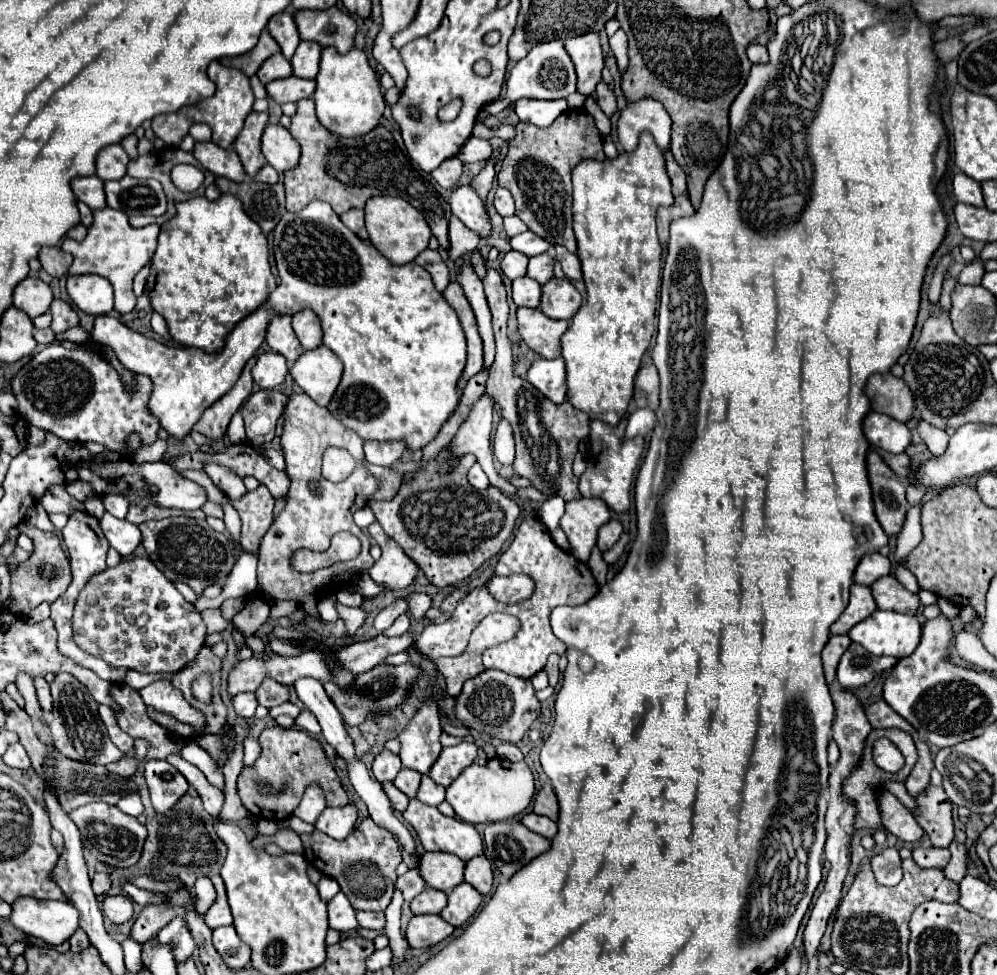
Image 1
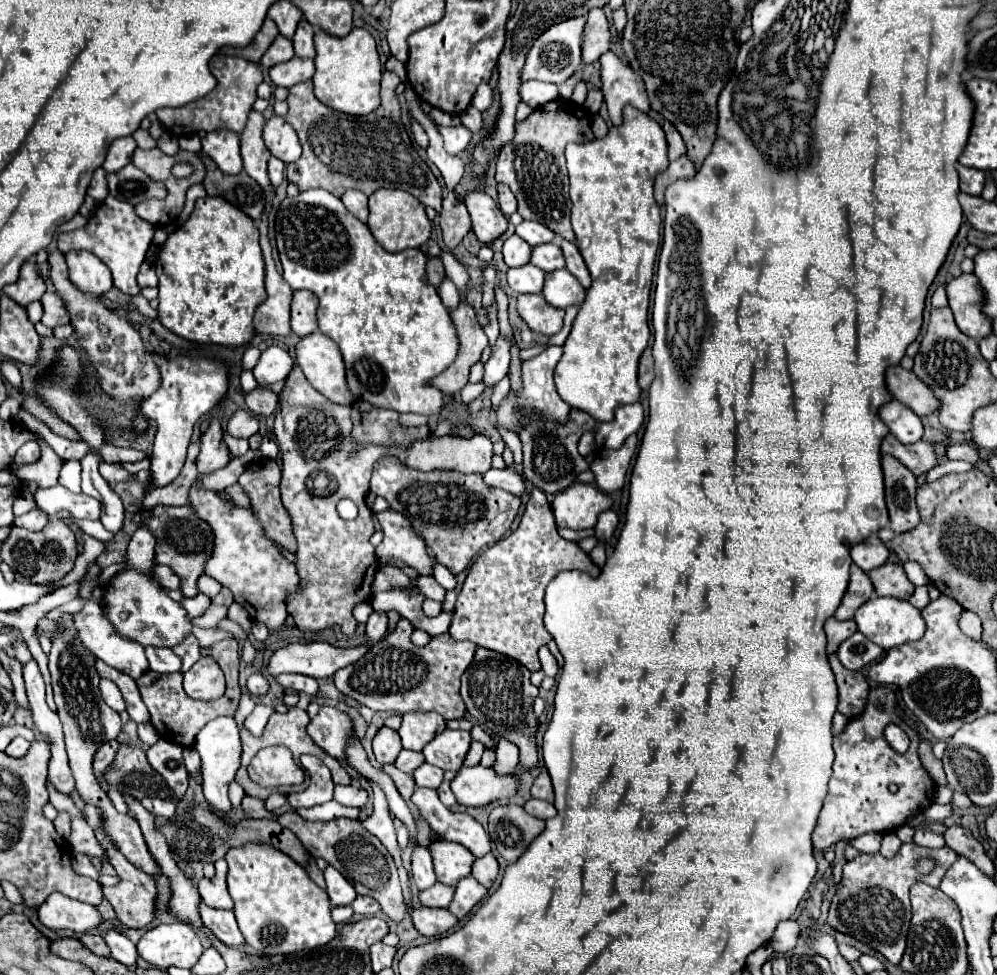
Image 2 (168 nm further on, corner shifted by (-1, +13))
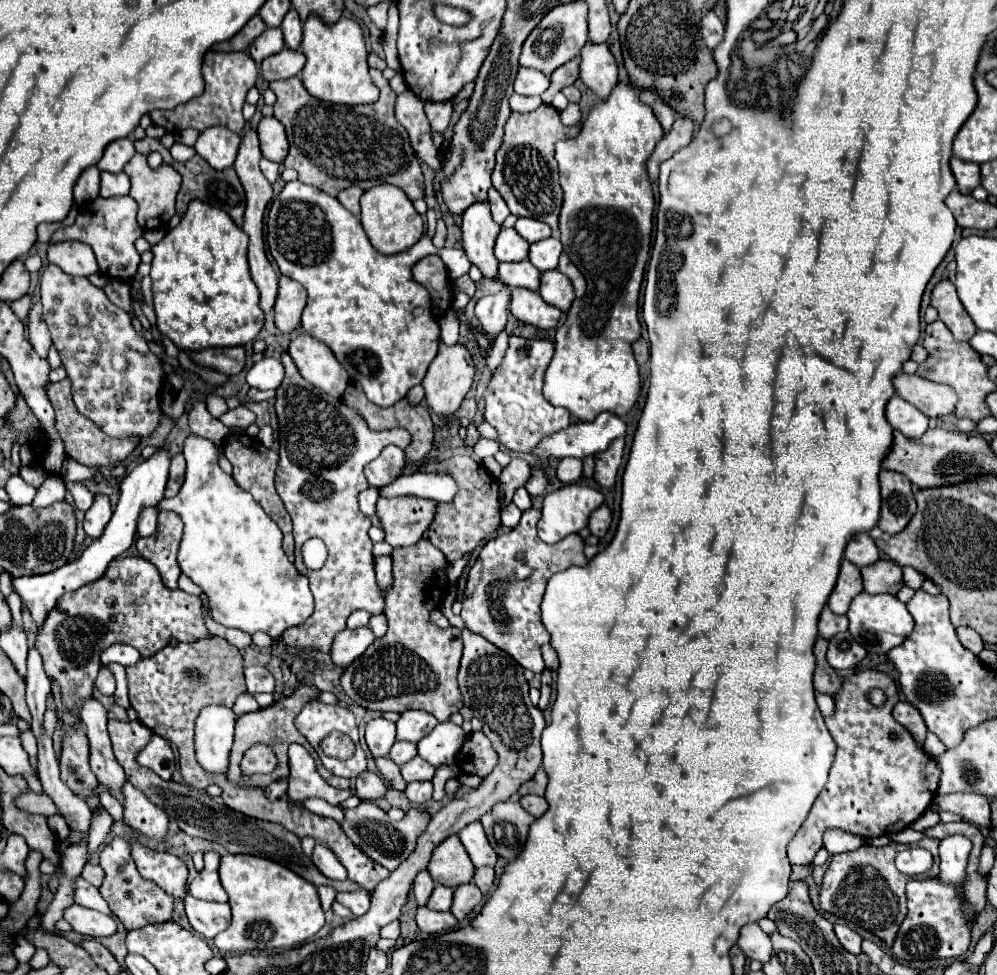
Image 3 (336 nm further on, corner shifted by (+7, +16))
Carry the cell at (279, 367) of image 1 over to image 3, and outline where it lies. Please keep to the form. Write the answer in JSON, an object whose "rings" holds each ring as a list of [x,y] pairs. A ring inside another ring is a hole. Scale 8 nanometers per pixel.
{"rings":[[[264,356],[246,374],[250,388],[256,390],[276,390],[282,384],[282,378],[284,378],[284,366],[280,360],[272,356]]]}

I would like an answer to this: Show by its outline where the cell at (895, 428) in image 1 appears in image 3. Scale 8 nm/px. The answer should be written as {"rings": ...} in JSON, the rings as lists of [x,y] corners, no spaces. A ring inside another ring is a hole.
{"rings":[[[894,396],[886,406],[886,418],[894,430],[908,438],[920,438],[928,430],[928,416],[924,416],[910,402]]]}

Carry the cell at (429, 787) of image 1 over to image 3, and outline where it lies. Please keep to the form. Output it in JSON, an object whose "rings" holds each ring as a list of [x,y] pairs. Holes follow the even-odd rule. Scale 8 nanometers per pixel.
{"rings":[[[414,756],[410,762],[406,762],[402,766],[402,776],[406,782],[414,782],[414,780],[432,780],[434,776],[434,766],[426,764],[426,760],[422,760],[420,756]]]}

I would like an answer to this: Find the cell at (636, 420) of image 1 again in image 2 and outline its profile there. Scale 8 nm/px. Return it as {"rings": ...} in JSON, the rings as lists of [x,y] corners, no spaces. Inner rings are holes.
{"rings":[[[640,401],[634,405],[622,405],[614,413],[614,421],[602,423],[598,427],[596,443],[606,445],[610,449],[618,449],[628,435],[632,435],[640,429],[642,421],[644,421],[644,409],[642,409]]]}

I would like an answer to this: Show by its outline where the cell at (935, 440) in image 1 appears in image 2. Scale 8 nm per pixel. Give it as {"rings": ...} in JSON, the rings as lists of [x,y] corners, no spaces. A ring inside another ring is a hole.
{"rings":[[[950,443],[946,447],[946,455],[948,455],[948,459],[964,459],[968,463],[978,461],[978,451],[970,443]]]}

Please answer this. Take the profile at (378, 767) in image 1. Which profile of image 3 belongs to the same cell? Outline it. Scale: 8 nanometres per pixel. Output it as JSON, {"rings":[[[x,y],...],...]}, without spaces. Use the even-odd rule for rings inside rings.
{"rings":[[[374,718],[366,726],[366,744],[374,758],[388,756],[392,744],[396,742],[396,724],[386,718]]]}

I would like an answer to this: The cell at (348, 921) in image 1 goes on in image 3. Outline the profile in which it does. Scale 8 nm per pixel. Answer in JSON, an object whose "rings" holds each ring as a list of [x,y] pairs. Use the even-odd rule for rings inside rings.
{"rings":[[[324,844],[314,846],[312,862],[324,876],[334,878],[334,880],[346,880],[346,868],[340,864],[340,860],[334,856],[334,852],[330,852],[330,848],[326,848]]]}

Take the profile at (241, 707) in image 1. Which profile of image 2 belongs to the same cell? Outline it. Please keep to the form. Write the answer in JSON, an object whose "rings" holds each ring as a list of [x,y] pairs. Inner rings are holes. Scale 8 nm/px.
{"rings":[[[258,671],[258,673],[254,673],[254,675],[250,675],[248,677],[248,691],[252,693],[252,695],[256,695],[256,697],[260,697],[260,695],[264,695],[266,691],[268,691],[268,679]]]}

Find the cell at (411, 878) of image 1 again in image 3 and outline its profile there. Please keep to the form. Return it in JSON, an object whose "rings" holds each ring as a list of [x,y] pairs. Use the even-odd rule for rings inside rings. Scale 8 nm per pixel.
{"rings":[[[426,870],[416,876],[414,886],[412,886],[412,892],[414,892],[414,896],[416,896],[418,906],[426,906],[426,900],[430,898],[430,892],[432,892],[434,888],[436,888],[436,884],[434,884],[434,880],[430,878],[430,874],[428,874]]]}

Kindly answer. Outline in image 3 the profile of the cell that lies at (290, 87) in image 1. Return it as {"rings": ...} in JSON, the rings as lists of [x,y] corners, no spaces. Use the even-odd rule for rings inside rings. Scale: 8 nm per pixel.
{"rings":[[[282,48],[282,52],[266,58],[260,66],[264,80],[282,80],[282,78],[292,78],[302,72],[304,68],[304,54],[300,50],[290,50]]]}

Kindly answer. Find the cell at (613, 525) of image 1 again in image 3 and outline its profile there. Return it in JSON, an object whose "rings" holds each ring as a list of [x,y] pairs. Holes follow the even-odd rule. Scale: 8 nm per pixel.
{"rings":[[[602,504],[602,508],[598,508],[598,510],[592,512],[588,528],[590,528],[590,532],[594,536],[604,538],[606,532],[608,532],[608,528],[610,528],[610,524],[612,524],[612,512],[610,512],[610,508],[606,504]]]}

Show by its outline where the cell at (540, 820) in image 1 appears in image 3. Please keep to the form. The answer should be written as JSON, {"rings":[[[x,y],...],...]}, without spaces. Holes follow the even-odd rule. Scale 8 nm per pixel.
{"rings":[[[528,794],[528,796],[522,796],[520,798],[520,804],[524,810],[528,810],[532,816],[540,818],[546,810],[548,810],[548,802],[544,796],[534,796],[534,794]]]}

